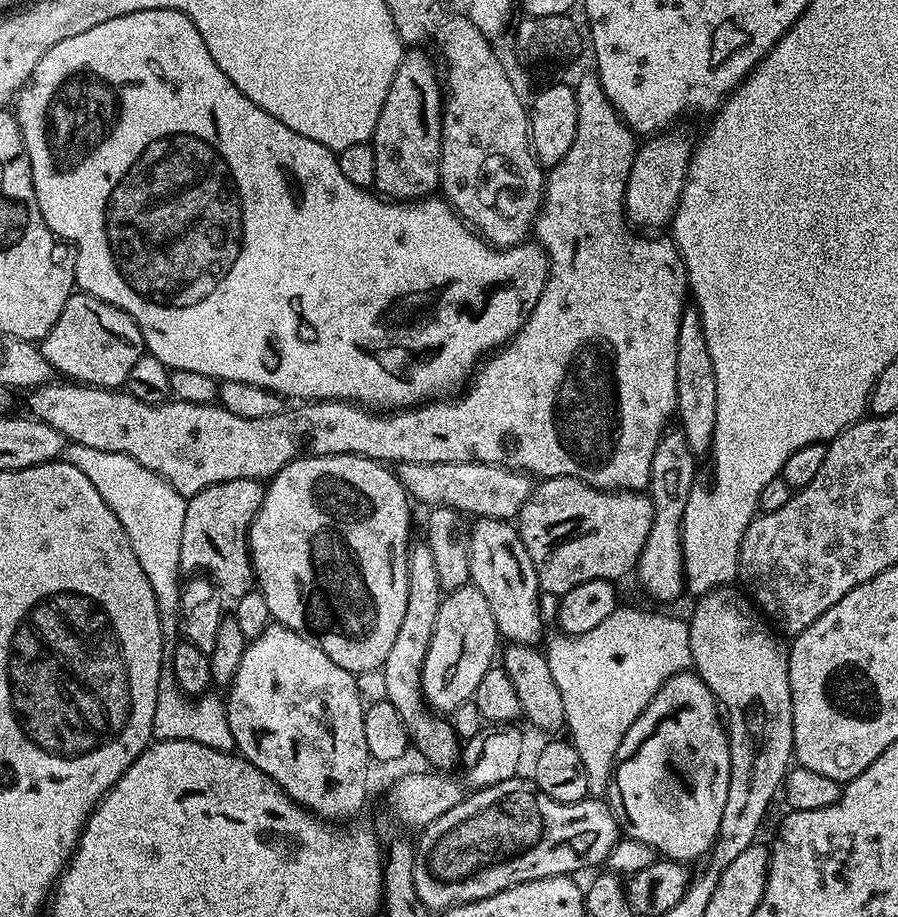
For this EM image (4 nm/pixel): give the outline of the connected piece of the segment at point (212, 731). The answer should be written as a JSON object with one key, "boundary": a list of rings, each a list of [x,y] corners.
{"boundary":[[[169,668],[162,670],[152,723],[153,739],[196,741],[200,745],[210,746],[211,749],[218,749],[220,752],[232,752],[236,743],[230,731],[227,707],[221,697],[218,699],[210,695],[204,694],[198,699],[189,699],[177,684],[172,670]]]}

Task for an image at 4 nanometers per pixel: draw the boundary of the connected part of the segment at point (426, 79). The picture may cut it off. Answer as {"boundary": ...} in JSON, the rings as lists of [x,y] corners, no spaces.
{"boundary":[[[420,46],[405,51],[370,141],[376,163],[375,191],[397,202],[427,197],[437,191],[440,183],[442,80],[434,60],[432,65],[424,52],[427,51]]]}

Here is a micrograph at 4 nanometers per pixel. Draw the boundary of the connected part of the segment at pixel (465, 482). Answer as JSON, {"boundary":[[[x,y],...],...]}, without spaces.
{"boundary":[[[406,462],[395,465],[394,471],[400,478],[400,484],[408,491],[413,501],[428,504],[433,508],[454,508],[461,514],[472,518],[485,520],[515,521],[520,515],[520,508],[534,487],[534,480],[529,473],[521,472],[515,468],[503,468],[500,464],[483,464],[482,462]]]}

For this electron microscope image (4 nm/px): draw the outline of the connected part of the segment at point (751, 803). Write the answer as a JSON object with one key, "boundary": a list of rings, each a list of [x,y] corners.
{"boundary":[[[725,586],[718,588],[714,591],[705,593],[699,597],[695,603],[696,606],[692,612],[692,616],[688,618],[688,629],[690,630],[690,650],[692,656],[693,667],[696,674],[702,677],[703,681],[706,682],[707,688],[711,690],[712,695],[721,704],[726,715],[726,731],[729,735],[728,744],[731,747],[730,758],[730,785],[727,790],[725,809],[722,810],[721,821],[719,822],[719,832],[716,835],[716,843],[713,844],[711,851],[705,859],[706,866],[702,873],[697,873],[693,877],[693,882],[696,884],[696,888],[712,888],[715,889],[718,886],[718,881],[722,876],[722,872],[726,870],[730,863],[734,862],[734,859],[738,858],[742,851],[749,848],[750,845],[757,841],[757,836],[760,826],[764,820],[764,816],[776,794],[779,793],[780,787],[783,785],[784,777],[786,777],[791,760],[793,759],[794,753],[792,751],[793,746],[793,702],[792,695],[790,694],[789,688],[789,660],[788,660],[788,648],[786,644],[782,644],[782,639],[776,632],[775,629],[767,622],[767,619],[761,614],[760,610],[751,602],[751,599],[734,590],[735,587]]]}

